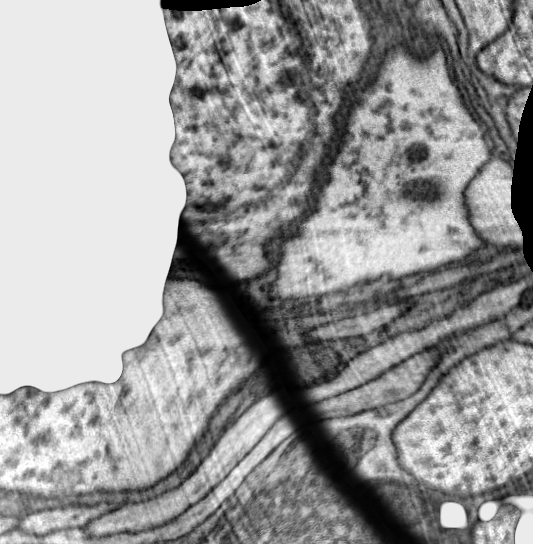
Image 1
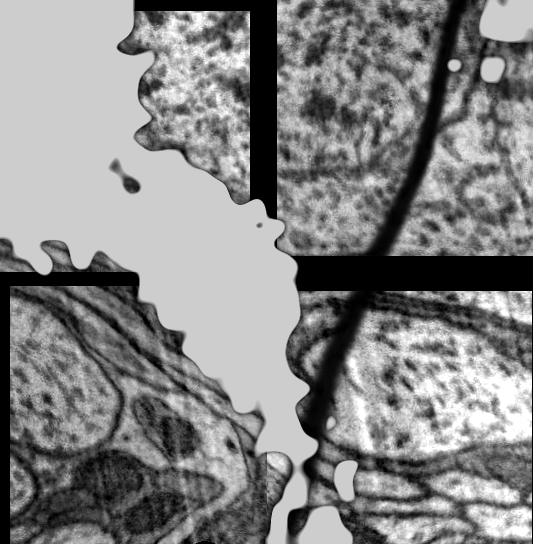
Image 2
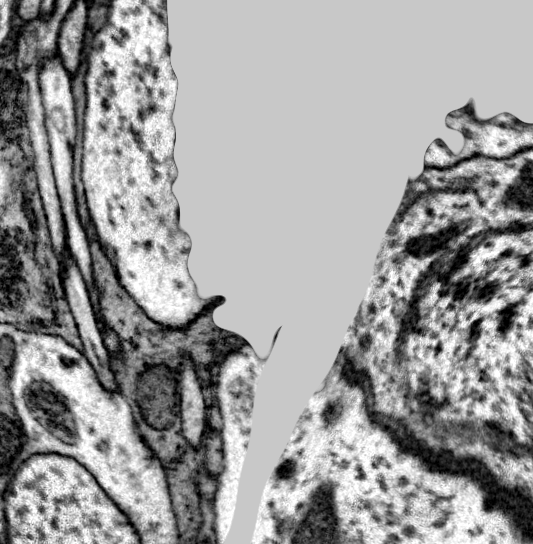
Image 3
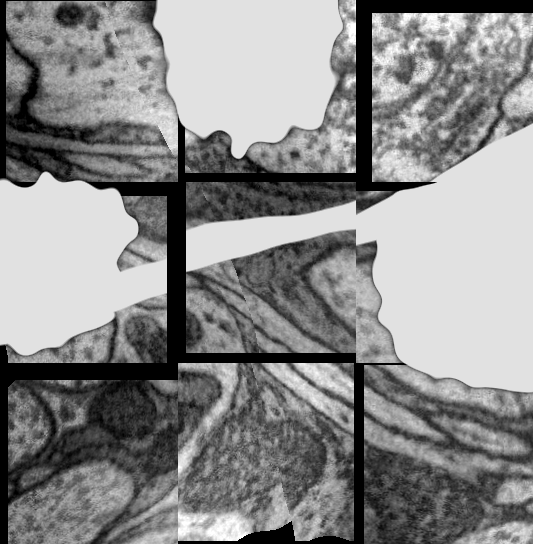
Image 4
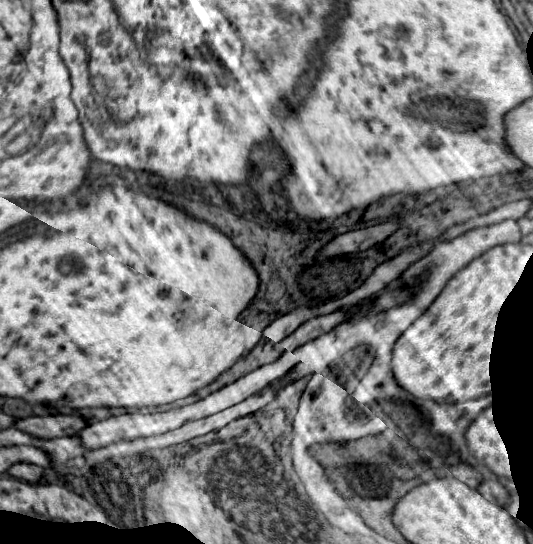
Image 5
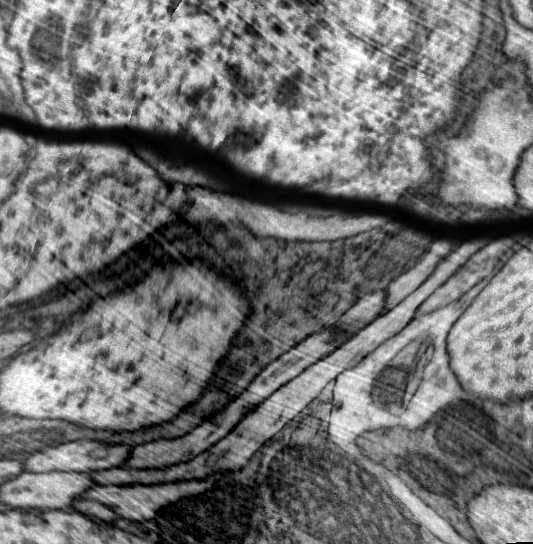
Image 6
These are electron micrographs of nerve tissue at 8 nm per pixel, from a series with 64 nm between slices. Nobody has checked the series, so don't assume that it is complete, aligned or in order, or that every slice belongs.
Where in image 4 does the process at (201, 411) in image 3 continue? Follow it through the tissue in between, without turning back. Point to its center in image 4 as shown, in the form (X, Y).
(104, 166)

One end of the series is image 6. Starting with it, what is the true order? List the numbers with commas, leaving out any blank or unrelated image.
6, 2, 4, 1, 5, 3

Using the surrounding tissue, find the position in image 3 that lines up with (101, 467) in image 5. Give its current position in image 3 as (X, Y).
(23, 94)

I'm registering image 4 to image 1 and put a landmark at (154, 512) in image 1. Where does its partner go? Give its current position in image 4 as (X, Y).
(410, 428)

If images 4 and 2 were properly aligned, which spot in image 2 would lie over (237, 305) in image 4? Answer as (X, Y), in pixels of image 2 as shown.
(237, 419)

